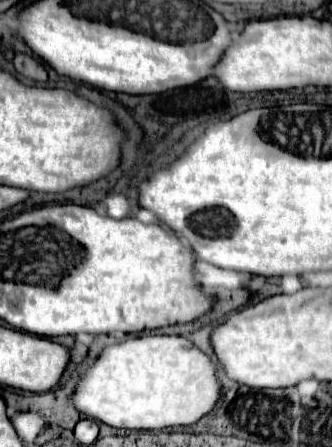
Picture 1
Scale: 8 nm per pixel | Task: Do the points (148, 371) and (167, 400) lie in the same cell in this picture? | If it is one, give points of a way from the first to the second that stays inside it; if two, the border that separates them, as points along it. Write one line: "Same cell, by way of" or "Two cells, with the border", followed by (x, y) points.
Same cell, by way of (165, 379)

